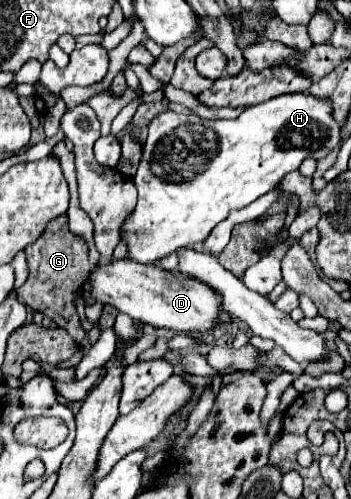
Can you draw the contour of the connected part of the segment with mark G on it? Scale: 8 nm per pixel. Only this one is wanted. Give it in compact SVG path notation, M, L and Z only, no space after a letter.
M63 214L47 226L43 236L37 242L33 242L25 250L25 254L27 254L27 262L29 262L31 272L29 272L27 282L17 290L17 296L29 308L49 316L59 328L65 328L71 334L71 338L75 338L75 342L81 342L85 332L79 324L79 316L77 316L75 304L73 304L73 296L75 296L77 288L91 274L91 264L87 260L85 242L79 236L69 232L67 216Z

